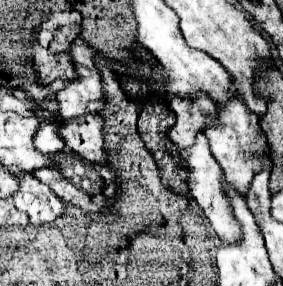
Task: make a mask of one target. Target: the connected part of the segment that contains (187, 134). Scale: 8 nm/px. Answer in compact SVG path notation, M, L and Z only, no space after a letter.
M200 96L196 100L172 98L170 110L176 114L176 124L170 128L168 138L178 148L190 148L196 140L196 132L204 132L204 124L208 124L208 116L216 112L216 104L208 96Z

